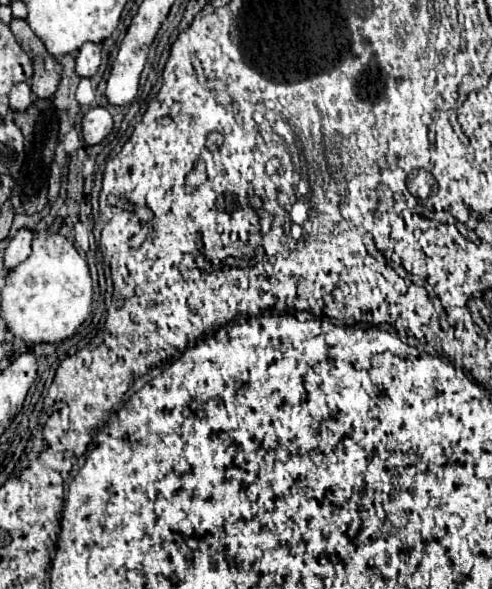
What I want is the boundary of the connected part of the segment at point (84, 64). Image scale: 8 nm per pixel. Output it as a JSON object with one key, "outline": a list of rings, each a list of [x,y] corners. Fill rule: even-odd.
{"outline":[[[85,43],[77,53],[77,75],[79,77],[93,77],[101,65],[101,45],[99,43]]]}

